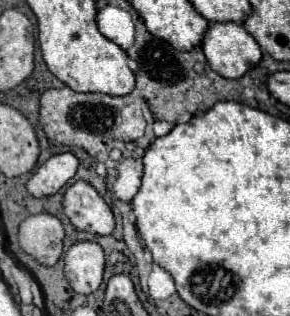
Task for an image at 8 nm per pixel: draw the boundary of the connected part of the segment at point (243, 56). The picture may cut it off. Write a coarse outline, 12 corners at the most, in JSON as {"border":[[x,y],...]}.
{"border":[[241,24],[209,26],[201,44],[209,66],[237,80],[263,52]]}

